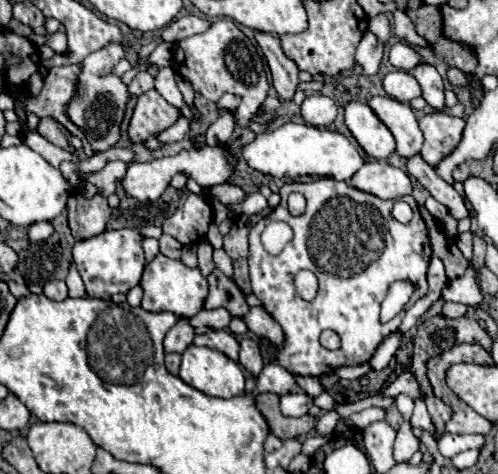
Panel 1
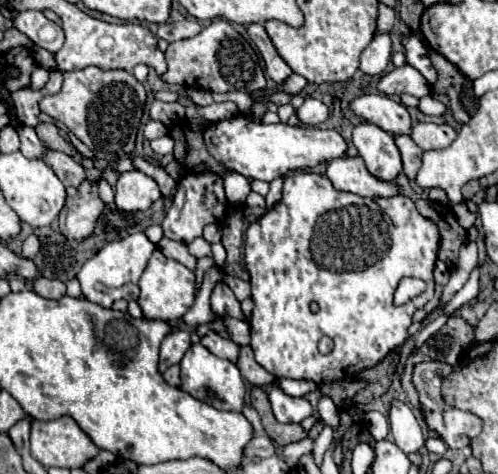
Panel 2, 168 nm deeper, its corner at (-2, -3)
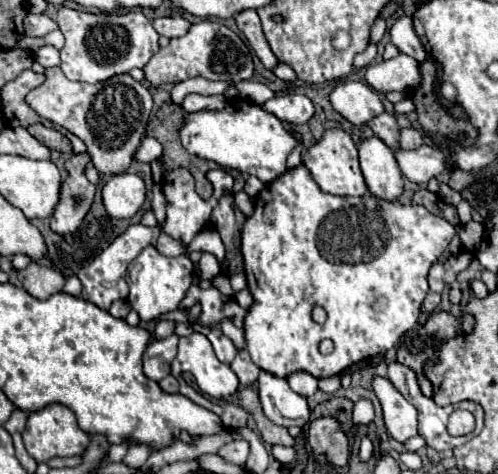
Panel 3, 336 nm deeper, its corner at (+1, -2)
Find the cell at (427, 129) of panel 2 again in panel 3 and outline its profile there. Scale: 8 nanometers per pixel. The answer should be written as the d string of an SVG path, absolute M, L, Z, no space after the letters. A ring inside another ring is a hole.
M413 128L401 130L401 134L399 134L399 146L403 150L413 150L413 148L419 148L421 144L423 144L423 138L421 138L421 134L417 130L413 130Z

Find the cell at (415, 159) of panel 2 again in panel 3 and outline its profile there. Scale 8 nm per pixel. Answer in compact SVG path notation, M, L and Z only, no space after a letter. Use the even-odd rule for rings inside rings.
M389 112L377 114L377 118L371 118L371 120L367 122L367 126L369 126L387 146L399 148L399 144L397 144L399 126L397 126L397 120L395 120L393 114L389 114Z

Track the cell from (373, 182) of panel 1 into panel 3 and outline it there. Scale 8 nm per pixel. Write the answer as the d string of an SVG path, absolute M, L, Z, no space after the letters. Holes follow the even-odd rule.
M327 128L305 154L303 154L303 166L309 170L311 178L317 182L321 192L335 194L335 196L365 196L367 186L365 178L359 168L359 158L355 154L355 142L351 134L343 128Z

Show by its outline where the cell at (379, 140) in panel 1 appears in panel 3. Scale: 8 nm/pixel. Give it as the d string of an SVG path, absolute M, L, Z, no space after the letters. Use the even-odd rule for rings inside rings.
M377 136L359 144L359 160L369 194L379 200L395 202L403 194L403 174L393 152Z

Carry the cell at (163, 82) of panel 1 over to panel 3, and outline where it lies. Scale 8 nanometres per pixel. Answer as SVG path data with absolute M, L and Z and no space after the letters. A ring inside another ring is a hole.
M61 6L57 12L57 24L59 30L65 36L65 46L61 48L61 70L69 80L79 80L79 82L103 82L109 80L111 76L117 74L127 74L133 68L143 68L149 58L159 50L159 34L151 26L151 20L143 12L125 12L125 14L91 14L91 12L79 12Z

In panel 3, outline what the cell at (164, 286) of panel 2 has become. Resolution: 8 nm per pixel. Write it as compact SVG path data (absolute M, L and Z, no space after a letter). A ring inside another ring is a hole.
M147 246L131 264L129 270L129 304L131 308L139 314L141 322L151 322L155 320L159 314L177 310L179 302L183 300L185 292L189 290L189 286L195 280L195 264L189 260L187 254L169 258L159 254L153 246Z

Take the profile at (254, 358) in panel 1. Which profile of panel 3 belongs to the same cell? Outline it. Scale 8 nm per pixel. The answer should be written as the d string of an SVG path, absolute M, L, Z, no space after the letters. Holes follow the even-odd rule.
M239 350L239 352L237 352L235 360L231 362L231 368L233 368L233 372L239 376L239 380L241 380L243 386L251 386L251 384L257 380L259 372L261 372L261 368L255 366L253 360L249 358L249 352L247 352L247 350Z

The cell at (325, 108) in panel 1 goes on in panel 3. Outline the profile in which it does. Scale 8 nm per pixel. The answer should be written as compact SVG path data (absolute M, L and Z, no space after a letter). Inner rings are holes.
M283 94L267 100L263 108L271 114L275 114L279 120L291 122L291 124L305 124L313 116L313 104L303 94Z

